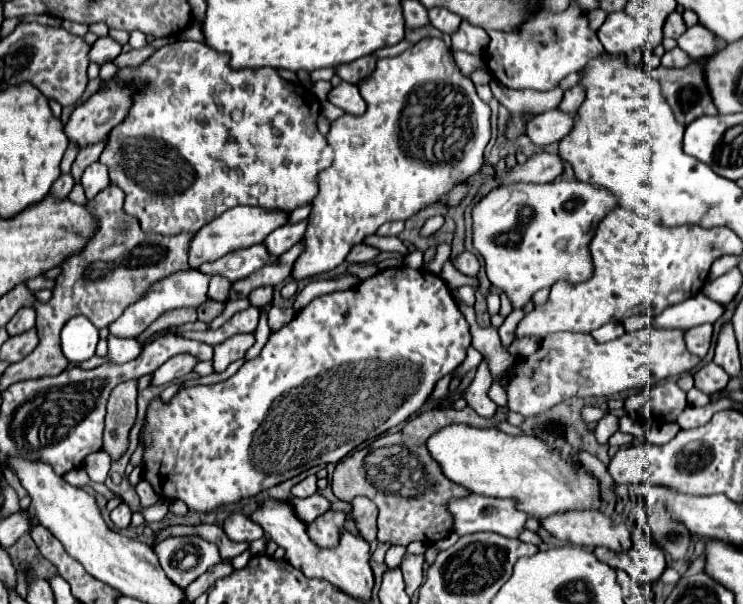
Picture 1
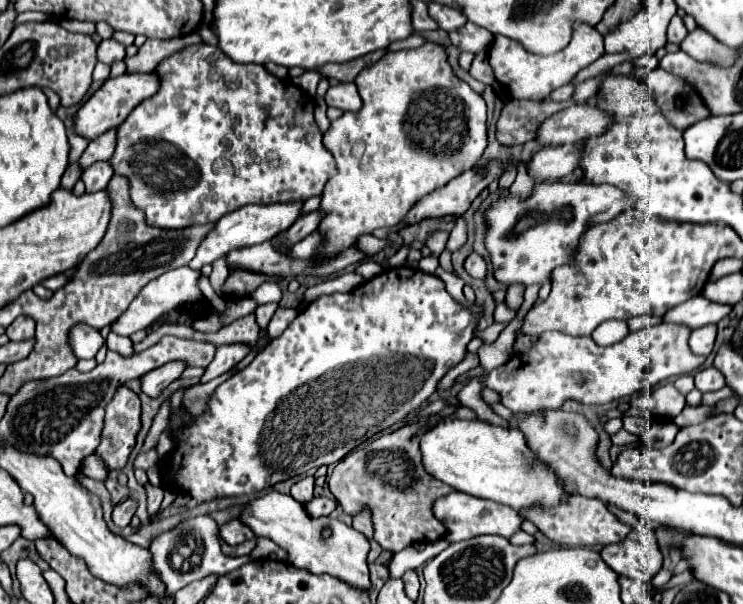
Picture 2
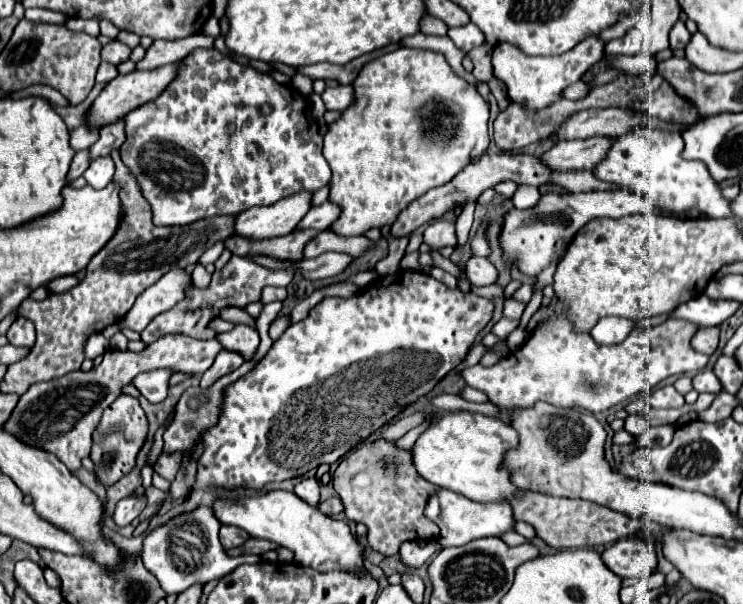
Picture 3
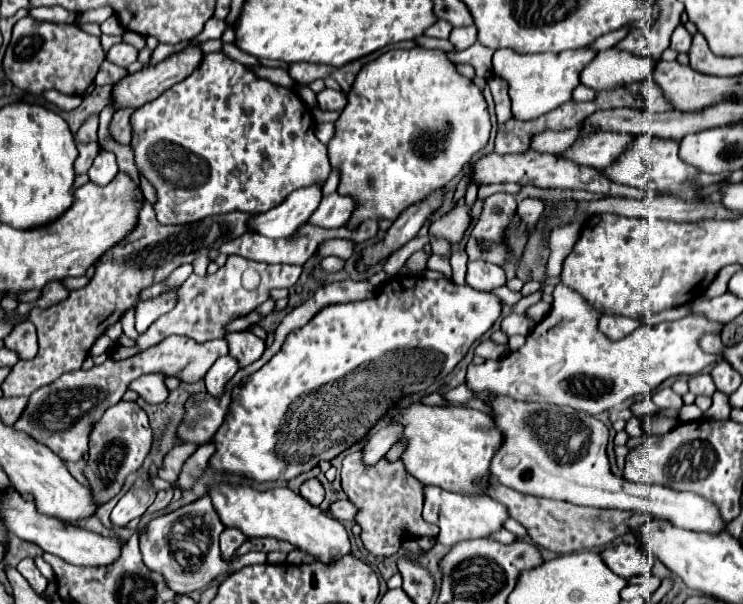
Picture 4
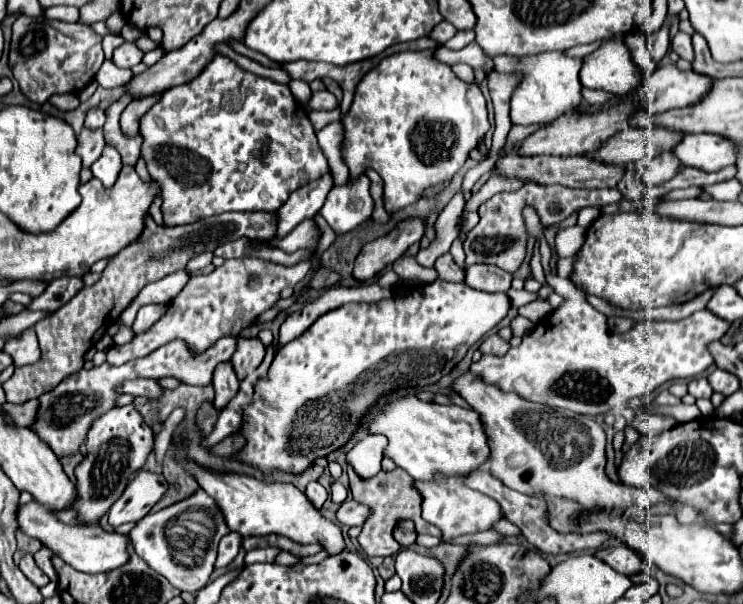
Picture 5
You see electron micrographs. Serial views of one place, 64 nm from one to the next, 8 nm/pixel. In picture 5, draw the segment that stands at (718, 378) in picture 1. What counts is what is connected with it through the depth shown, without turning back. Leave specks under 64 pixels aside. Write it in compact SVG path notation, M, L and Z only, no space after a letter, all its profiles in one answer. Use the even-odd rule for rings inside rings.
M698 378L698 380L690 380L688 382L688 394L694 398L710 398L712 396L712 388L708 386L706 378Z

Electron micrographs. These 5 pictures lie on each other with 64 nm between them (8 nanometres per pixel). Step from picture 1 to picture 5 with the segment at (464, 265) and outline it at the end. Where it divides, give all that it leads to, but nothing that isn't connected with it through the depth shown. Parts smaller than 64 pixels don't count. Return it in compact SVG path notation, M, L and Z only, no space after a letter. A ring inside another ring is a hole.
M474 264L466 268L466 284L474 290L482 292L508 292L512 282L512 274L502 268L488 264Z

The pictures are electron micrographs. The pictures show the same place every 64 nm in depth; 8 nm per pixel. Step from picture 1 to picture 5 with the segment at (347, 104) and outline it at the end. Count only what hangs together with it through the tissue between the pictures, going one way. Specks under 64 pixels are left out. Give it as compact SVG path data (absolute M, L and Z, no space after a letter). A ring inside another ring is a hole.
M322 90L322 92L312 92L312 98L306 102L306 112L314 112L314 110L332 110L336 108L336 98L332 92Z

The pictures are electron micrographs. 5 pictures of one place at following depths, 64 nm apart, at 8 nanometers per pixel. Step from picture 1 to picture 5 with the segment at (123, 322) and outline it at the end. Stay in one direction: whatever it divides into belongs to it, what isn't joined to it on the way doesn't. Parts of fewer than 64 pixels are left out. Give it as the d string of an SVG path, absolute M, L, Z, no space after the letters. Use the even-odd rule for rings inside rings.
M146 304L146 306L142 306L138 310L138 316L136 316L134 326L132 326L134 334L140 334L140 332L148 330L164 312L166 312L164 304Z

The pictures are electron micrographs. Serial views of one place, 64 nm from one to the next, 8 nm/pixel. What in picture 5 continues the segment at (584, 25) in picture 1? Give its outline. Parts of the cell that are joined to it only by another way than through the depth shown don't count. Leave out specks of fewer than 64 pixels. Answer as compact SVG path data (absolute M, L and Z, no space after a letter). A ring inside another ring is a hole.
M540 54L540 56L528 56L526 60L512 60L510 56L496 56L494 66L496 72L524 74L520 86L514 90L510 100L512 124L548 126L568 110L582 104L582 84L578 80L582 58L568 58L564 54Z

